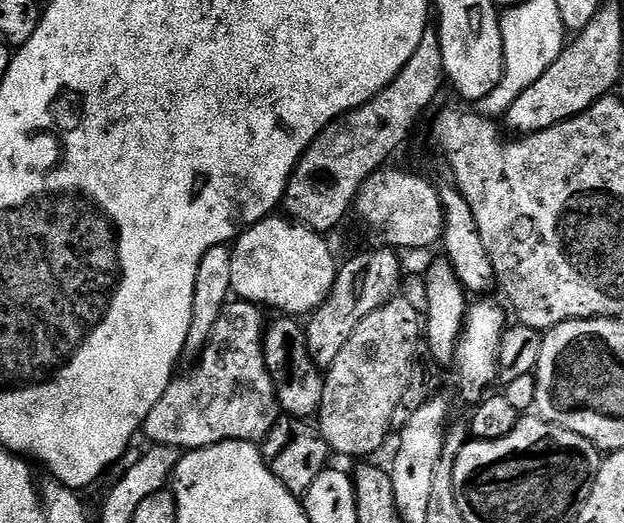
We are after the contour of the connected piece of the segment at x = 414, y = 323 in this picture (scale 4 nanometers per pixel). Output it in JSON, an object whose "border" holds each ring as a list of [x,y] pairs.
{"border":[[[395,296],[388,300],[378,310],[370,314],[366,318],[362,318],[362,322],[358,326],[358,330],[350,338],[350,342],[346,342],[346,346],[342,346],[342,350],[338,354],[338,358],[334,358],[334,362],[326,370],[324,378],[324,389],[322,390],[322,402],[320,403],[320,411],[318,413],[318,427],[322,438],[327,442],[329,449],[333,453],[336,452],[340,456],[364,456],[360,458],[368,458],[371,452],[376,452],[384,444],[384,439],[390,436],[392,432],[391,418],[393,417],[394,410],[398,408],[398,402],[402,399],[402,394],[408,388],[410,382],[411,372],[414,369],[412,359],[416,356],[416,343],[422,340],[422,316],[420,316],[415,306],[406,298],[402,296]]]}

